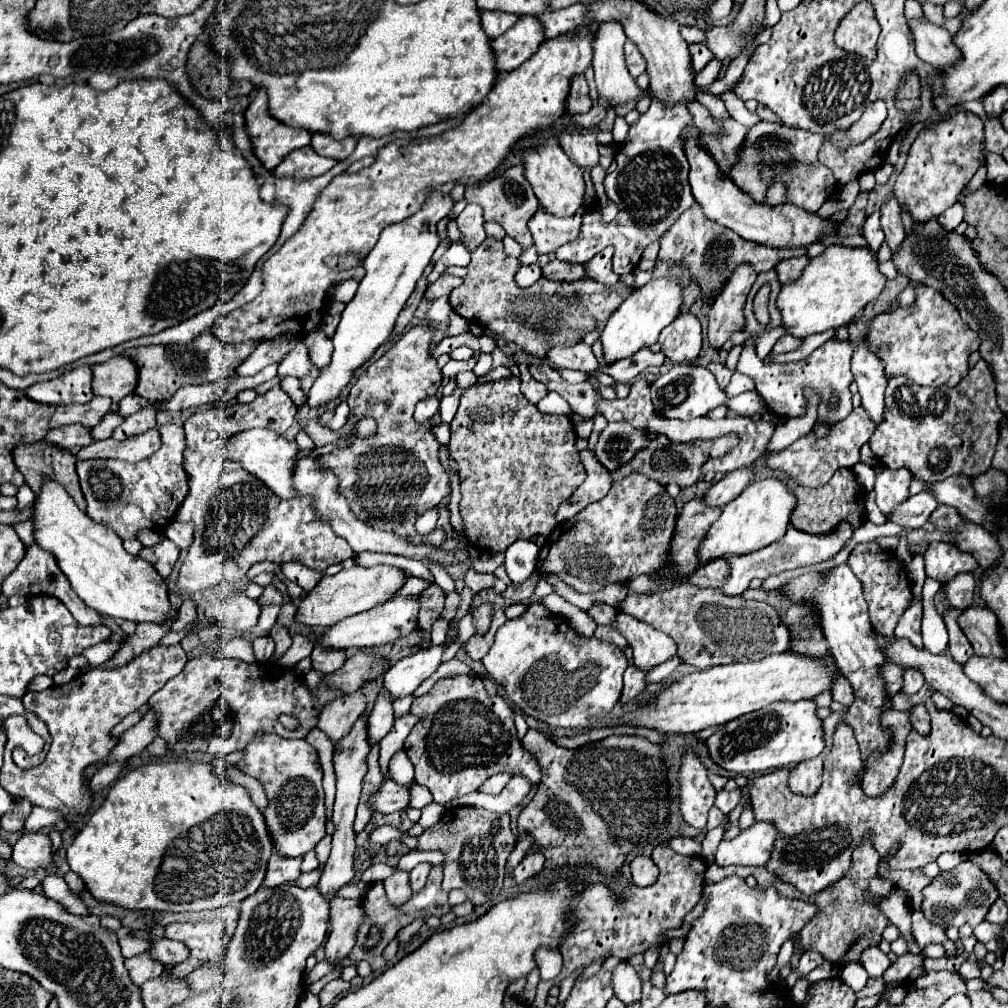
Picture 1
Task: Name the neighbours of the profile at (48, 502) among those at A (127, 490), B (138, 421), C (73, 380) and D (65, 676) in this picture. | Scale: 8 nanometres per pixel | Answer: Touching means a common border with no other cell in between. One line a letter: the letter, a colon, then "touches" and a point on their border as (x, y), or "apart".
A: touches (103, 526)
B: apart
C: apart
D: apart

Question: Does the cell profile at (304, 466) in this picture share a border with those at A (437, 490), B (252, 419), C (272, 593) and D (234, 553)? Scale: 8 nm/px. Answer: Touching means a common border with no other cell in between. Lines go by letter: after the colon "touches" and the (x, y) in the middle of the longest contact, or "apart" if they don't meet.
A: touches (363, 520)
B: apart
C: apart
D: touches (327, 521)

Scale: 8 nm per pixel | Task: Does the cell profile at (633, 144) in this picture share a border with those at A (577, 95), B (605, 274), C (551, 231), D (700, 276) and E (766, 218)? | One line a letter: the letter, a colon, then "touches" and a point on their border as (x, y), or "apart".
A: apart
B: touches (612, 258)
C: touches (577, 235)
D: touches (676, 220)
E: touches (689, 168)

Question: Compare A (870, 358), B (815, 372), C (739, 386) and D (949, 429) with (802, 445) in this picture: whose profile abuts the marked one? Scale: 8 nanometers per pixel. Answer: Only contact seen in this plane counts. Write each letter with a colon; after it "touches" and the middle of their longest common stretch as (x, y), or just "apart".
A: touches (868, 414)
B: touches (842, 418)
C: apart
D: touches (872, 433)

